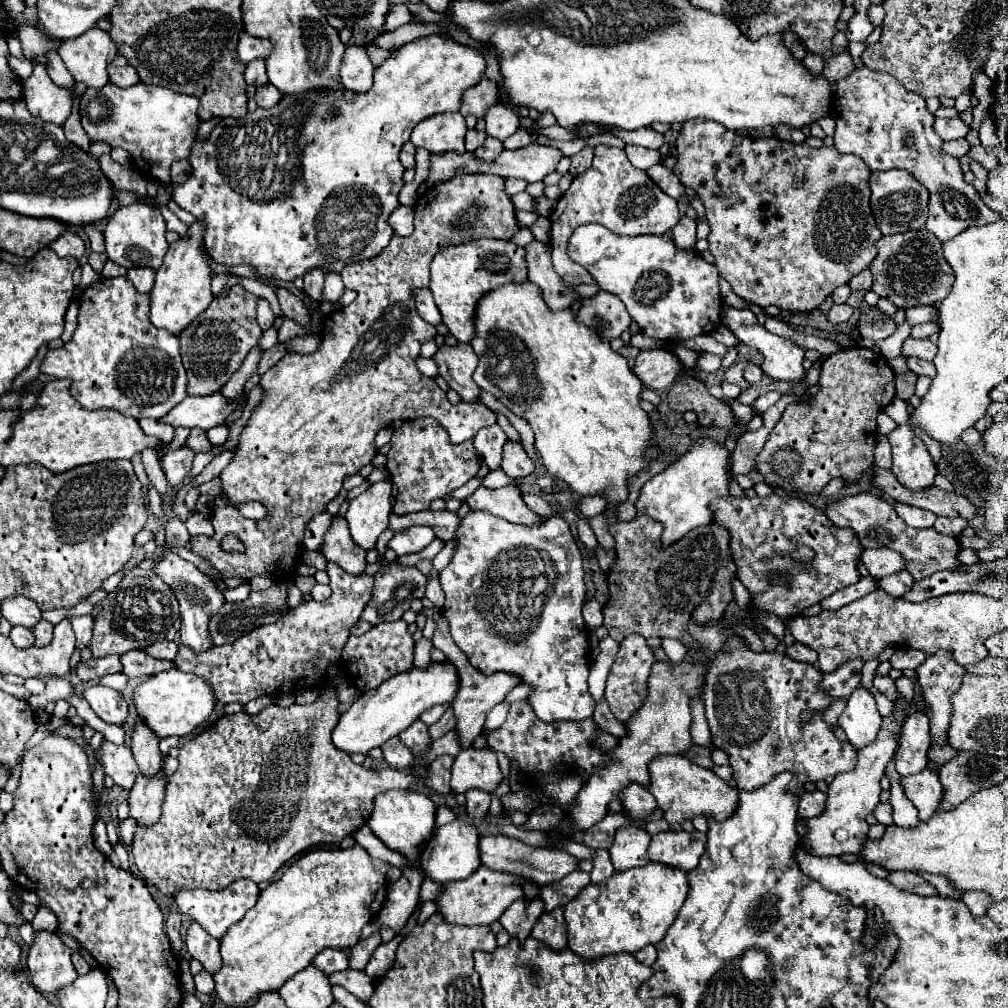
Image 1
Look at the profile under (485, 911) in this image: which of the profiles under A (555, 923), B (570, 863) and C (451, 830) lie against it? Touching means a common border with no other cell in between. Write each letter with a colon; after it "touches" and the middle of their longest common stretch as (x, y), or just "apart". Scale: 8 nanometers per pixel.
A: apart
B: touches (502, 871)
C: touches (463, 878)

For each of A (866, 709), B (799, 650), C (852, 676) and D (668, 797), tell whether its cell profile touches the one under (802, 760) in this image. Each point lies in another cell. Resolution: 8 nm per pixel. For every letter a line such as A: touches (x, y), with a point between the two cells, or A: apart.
A: touches (853, 744)
B: touches (799, 661)
C: touches (823, 689)
D: touches (734, 785)

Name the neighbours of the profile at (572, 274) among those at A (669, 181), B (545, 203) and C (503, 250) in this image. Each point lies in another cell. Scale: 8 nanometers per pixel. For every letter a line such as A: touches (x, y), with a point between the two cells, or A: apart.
A: touches (659, 187)
B: touches (553, 208)
C: apart

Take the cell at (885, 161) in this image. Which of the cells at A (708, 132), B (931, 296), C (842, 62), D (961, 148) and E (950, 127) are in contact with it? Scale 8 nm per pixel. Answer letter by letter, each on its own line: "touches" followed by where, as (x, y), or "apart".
A: touches (855, 155)
B: touches (933, 234)
C: touches (846, 77)
D: touches (948, 153)
E: touches (936, 131)

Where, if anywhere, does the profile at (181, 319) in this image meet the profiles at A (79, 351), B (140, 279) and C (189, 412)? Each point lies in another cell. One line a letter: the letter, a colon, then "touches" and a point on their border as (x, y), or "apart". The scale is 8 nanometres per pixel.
A: touches (153, 324)
B: touches (154, 282)
C: apart

